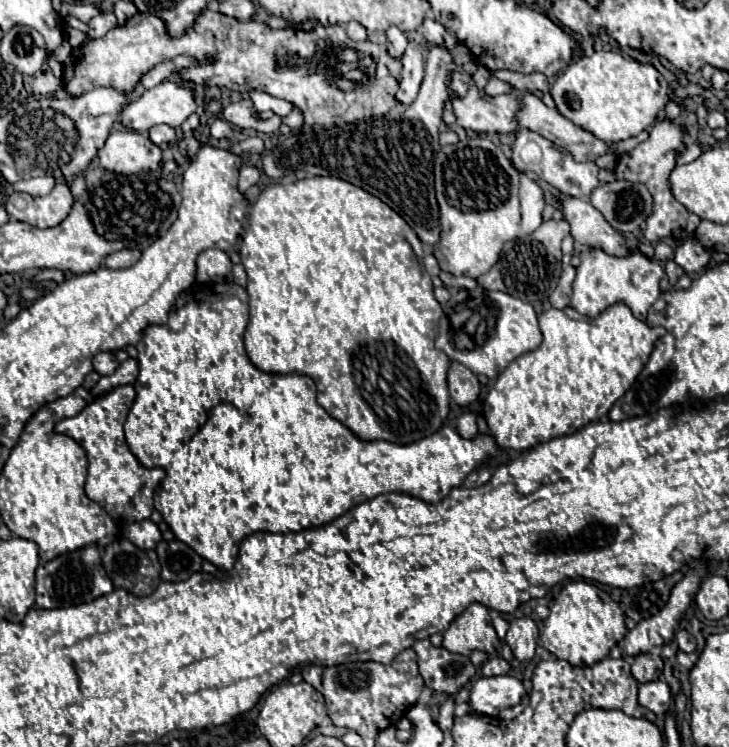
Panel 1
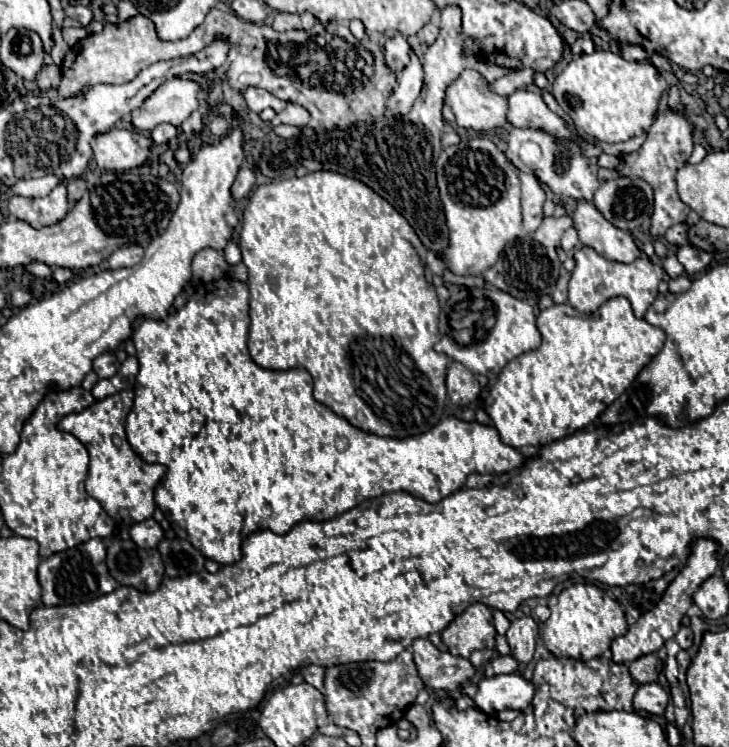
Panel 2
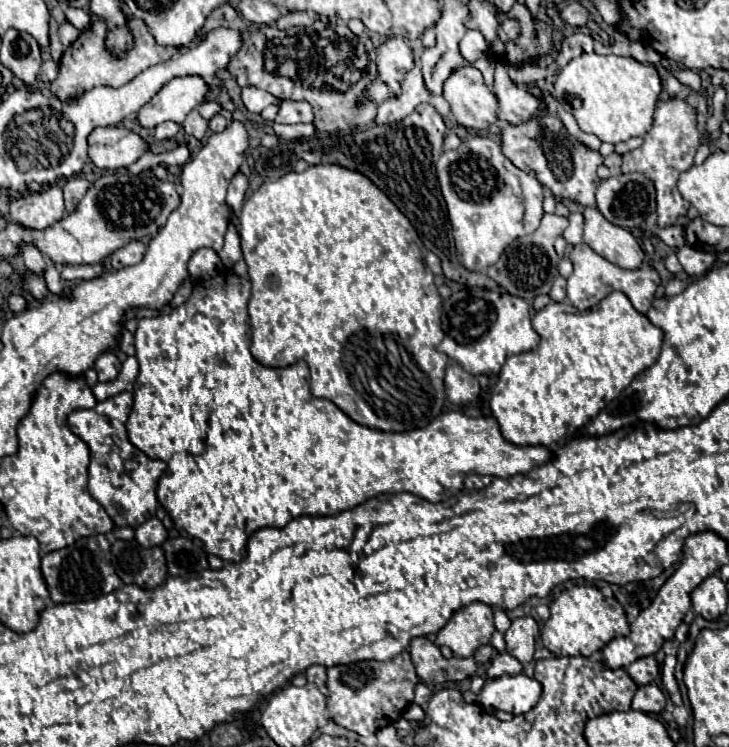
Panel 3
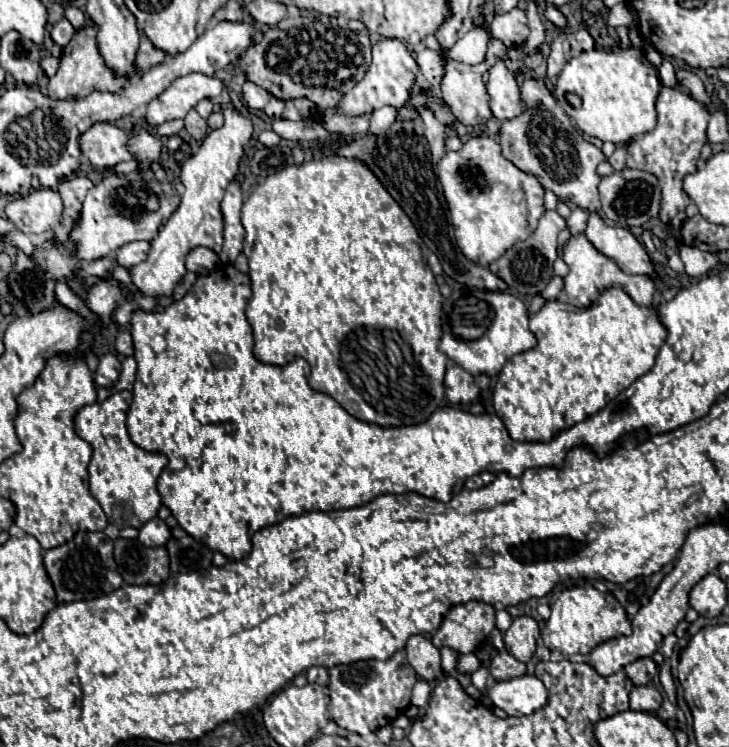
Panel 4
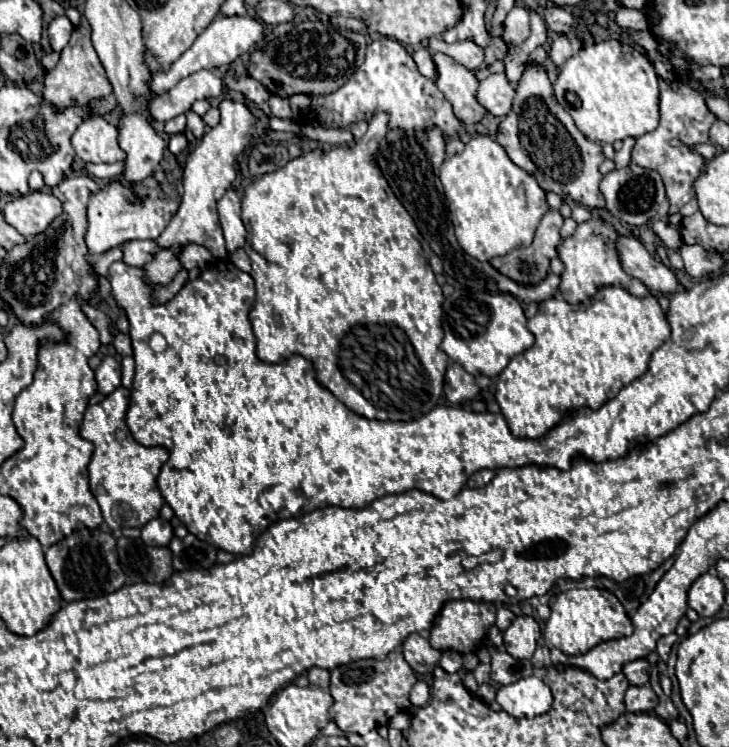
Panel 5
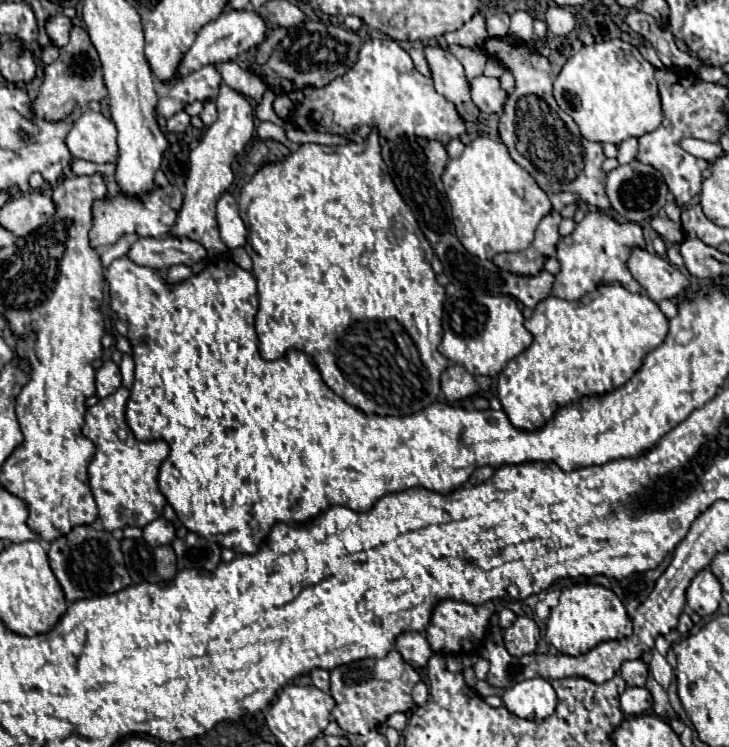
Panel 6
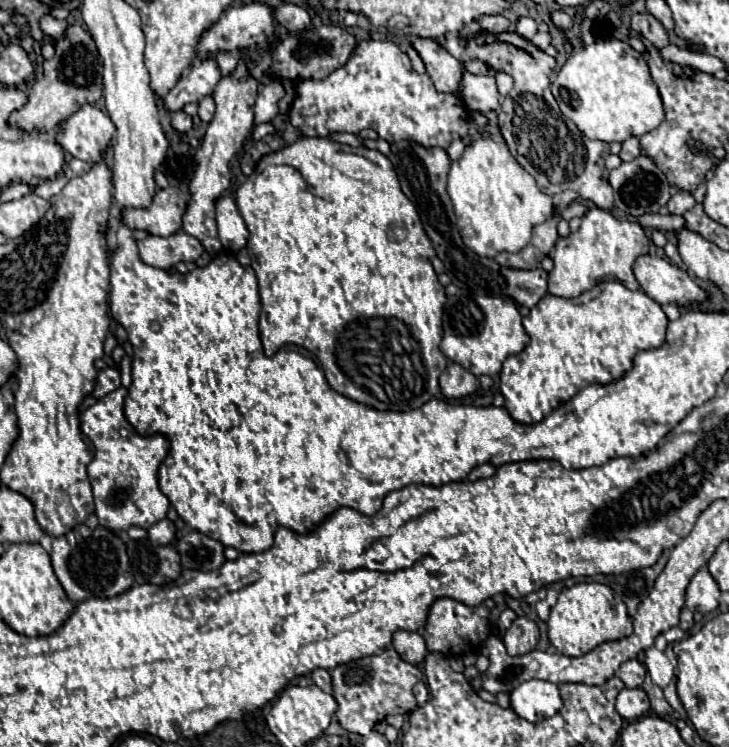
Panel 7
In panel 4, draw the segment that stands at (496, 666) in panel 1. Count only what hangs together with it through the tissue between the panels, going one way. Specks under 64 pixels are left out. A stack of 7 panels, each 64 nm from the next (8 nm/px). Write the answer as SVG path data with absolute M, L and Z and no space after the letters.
M500 652L492 658L490 664L490 674L500 682L500 680L510 680L510 678L518 678L526 674L526 664L518 662L514 656L510 656L508 652Z

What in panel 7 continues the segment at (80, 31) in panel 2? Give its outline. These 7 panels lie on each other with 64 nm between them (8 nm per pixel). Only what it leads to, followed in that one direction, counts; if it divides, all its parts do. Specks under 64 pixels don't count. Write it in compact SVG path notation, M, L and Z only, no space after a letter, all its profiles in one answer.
M46 14L46 18L42 18L40 26L42 26L42 32L44 32L48 38L52 38L52 40L62 38L62 34L64 34L64 30L66 30L66 22L64 22L64 20L56 20L56 18L48 16L48 14Z

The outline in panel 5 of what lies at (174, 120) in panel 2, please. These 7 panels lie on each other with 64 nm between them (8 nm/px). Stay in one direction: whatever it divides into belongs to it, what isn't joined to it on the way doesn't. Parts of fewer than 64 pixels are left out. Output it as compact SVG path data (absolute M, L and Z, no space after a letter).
M200 70L180 80L164 96L156 96L150 102L150 114L154 120L166 122L178 114L186 114L194 100L210 100L222 96L222 78L216 72Z

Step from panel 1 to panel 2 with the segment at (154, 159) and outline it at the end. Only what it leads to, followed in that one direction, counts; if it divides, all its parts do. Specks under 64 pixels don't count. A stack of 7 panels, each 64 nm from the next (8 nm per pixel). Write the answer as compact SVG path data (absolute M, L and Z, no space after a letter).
M112 128L104 134L96 134L90 144L96 164L112 172L134 170L142 166L146 158L160 156L168 149L168 145L156 145L144 134L126 128Z

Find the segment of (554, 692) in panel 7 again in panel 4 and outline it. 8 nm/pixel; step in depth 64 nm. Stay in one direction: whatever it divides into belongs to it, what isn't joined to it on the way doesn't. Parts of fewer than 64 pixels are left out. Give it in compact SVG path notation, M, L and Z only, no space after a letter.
M520 676L496 682L488 696L494 706L502 708L508 716L528 716L548 702L548 690L536 676Z

